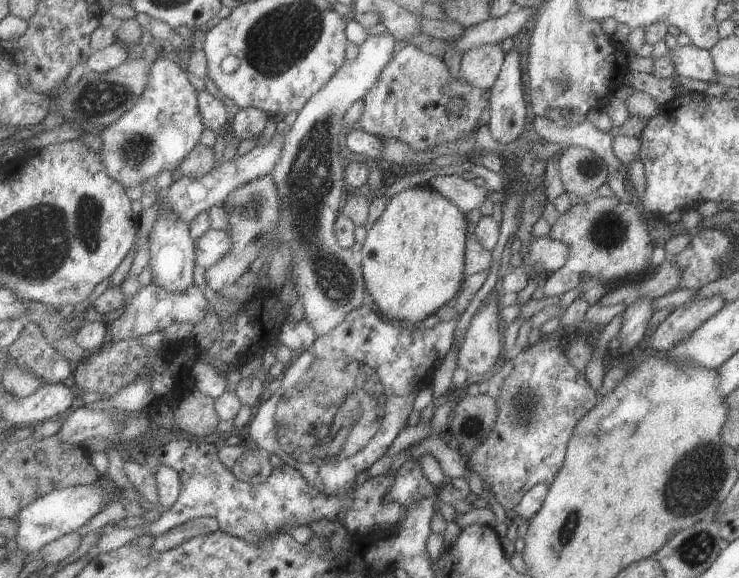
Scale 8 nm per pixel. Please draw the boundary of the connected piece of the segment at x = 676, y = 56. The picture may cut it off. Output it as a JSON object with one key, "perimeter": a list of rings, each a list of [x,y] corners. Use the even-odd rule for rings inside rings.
{"perimeter":[[[675,46],[666,54],[671,59],[675,75],[681,75],[693,80],[703,80],[712,83],[719,75],[712,63],[712,56],[707,49],[696,46]]]}

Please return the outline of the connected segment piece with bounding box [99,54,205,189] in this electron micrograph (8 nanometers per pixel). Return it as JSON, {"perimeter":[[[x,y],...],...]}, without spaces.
{"perimeter":[[[161,54],[152,64],[149,84],[143,93],[142,99],[129,111],[126,112],[115,124],[109,125],[99,135],[103,140],[102,157],[106,162],[108,171],[126,188],[139,185],[148,188],[154,184],[154,179],[162,170],[179,169],[183,159],[194,150],[201,140],[201,134],[205,129],[200,102],[199,91],[191,84],[185,63],[172,62],[164,59]]]}

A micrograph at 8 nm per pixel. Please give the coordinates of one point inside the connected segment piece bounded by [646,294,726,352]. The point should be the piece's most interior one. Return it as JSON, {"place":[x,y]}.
{"place":[685,318]}

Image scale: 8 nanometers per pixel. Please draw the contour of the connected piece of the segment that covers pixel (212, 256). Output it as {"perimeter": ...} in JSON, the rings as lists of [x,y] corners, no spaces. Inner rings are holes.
{"perimeter":[[[210,228],[196,238],[196,245],[197,264],[208,269],[232,249],[232,236],[227,231]]]}

